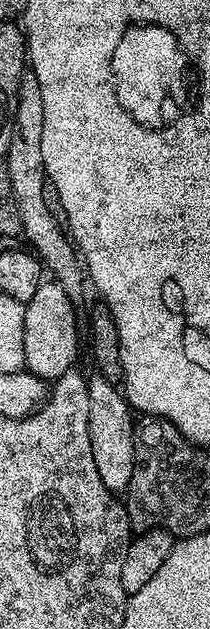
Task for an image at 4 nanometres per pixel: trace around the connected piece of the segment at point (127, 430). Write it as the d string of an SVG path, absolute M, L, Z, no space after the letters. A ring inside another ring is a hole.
M94 373L89 376L88 390L90 449L98 475L101 476L103 485L113 493L125 492L134 469L133 431L136 421L132 408L123 392L100 374Z

